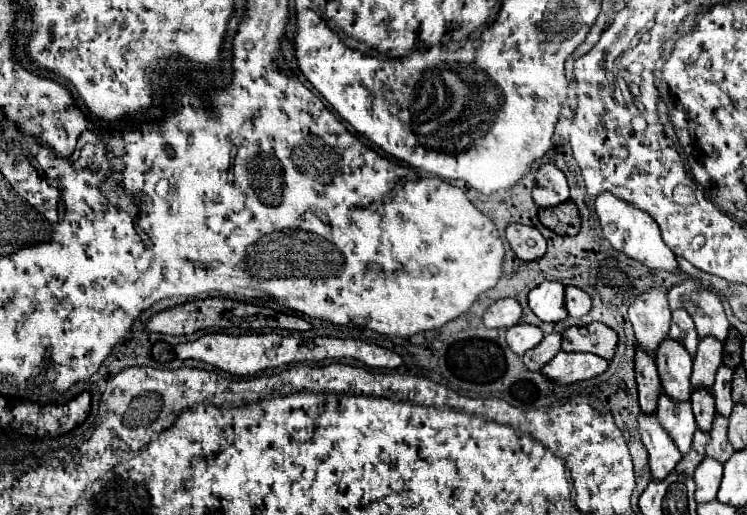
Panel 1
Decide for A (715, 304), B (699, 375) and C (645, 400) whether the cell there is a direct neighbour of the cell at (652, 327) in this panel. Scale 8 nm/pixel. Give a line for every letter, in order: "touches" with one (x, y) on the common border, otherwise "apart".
A: touches (668, 301)
B: apart
C: touches (644, 349)

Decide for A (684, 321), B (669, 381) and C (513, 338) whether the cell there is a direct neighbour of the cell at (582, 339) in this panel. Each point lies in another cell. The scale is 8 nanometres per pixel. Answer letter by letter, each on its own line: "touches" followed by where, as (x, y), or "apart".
A: apart
B: apart
C: apart

